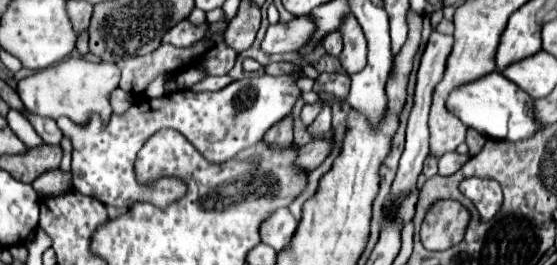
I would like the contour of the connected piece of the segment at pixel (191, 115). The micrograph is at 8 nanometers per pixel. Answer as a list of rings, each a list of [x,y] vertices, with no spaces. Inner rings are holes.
[[[300,71],[292,75],[250,75],[232,81],[214,93],[176,91],[160,99],[144,99],[134,103],[124,115],[112,115],[108,125],[102,125],[94,115],[86,127],[60,117],[56,123],[64,137],[72,141],[72,187],[82,195],[90,195],[104,205],[128,209],[134,201],[150,201],[158,207],[180,199],[186,185],[180,179],[160,179],[150,185],[140,185],[134,177],[134,161],[140,147],[160,129],[176,129],[182,133],[208,161],[222,163],[232,159],[238,151],[254,145],[264,133],[292,111],[296,99],[302,95],[296,81]]]

